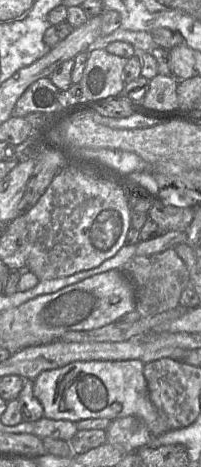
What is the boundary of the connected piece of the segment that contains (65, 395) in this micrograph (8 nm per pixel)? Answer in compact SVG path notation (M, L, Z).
M140 360L72 362L40 373L33 381L34 395L42 404L46 418L76 423L93 418L113 421L136 415L145 421L152 437L158 437L168 431L166 417L150 399L144 366Z

